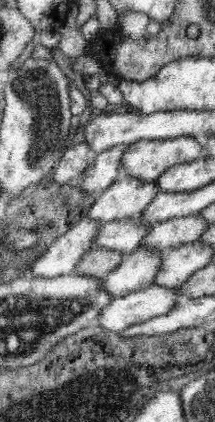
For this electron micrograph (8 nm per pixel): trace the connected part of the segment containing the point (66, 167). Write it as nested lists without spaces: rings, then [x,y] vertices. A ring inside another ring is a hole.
[[[86,139],[82,143],[76,143],[74,147],[69,146],[53,168],[56,182],[66,183],[72,179],[79,179],[90,165],[93,158],[93,148]]]

